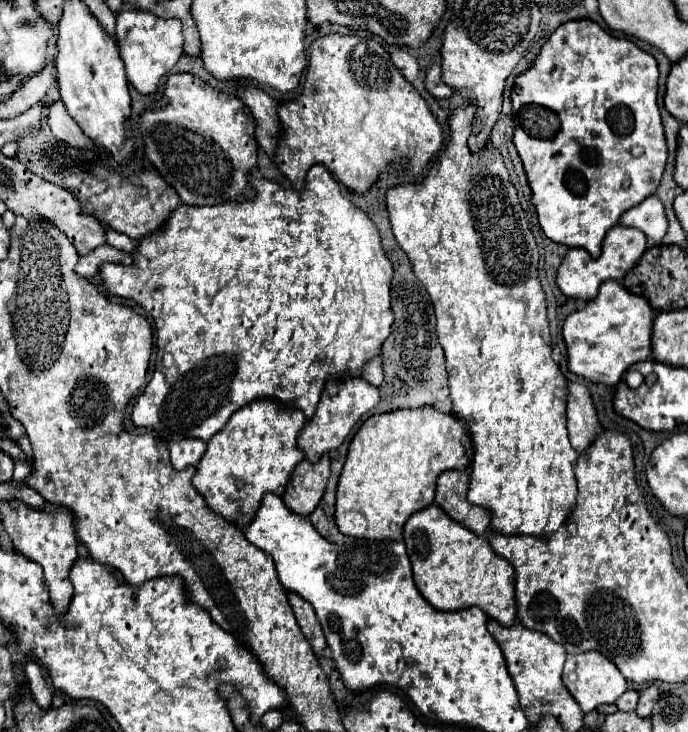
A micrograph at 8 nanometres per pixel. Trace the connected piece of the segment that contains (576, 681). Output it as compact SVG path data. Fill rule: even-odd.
M597 651L569 655L563 669L563 685L567 687L567 691L573 695L573 699L581 705L585 713L593 711L603 703L615 703L627 691L627 681L621 675L621 671L617 671L617 665L611 659L605 659L605 655Z

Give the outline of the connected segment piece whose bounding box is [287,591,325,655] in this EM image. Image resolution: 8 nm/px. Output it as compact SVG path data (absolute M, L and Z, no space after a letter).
M293 591L287 593L287 599L289 599L289 605L291 605L291 609L293 609L295 617L297 617L297 623L301 627L303 635L311 643L313 651L317 655L321 655L323 649L325 649L325 637L323 637L323 631L321 631L321 625L319 625L317 617L315 617L313 607L309 607L309 603L305 599L301 599L299 595L295 595Z

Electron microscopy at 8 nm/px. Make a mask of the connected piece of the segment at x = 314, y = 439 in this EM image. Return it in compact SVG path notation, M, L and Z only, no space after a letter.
M329 377L313 419L309 419L299 431L299 437L297 437L299 449L305 453L305 457L311 463L317 463L317 457L323 455L325 451L337 449L347 437L347 433L353 429L353 425L361 419L361 415L369 413L377 403L379 403L379 389L367 383L363 377L349 377L345 381Z

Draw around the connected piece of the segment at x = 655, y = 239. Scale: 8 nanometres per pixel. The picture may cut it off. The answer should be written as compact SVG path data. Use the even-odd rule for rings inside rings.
M655 195L647 197L643 203L625 211L621 215L619 223L625 227L635 227L635 229L643 231L647 241L653 245L659 245L667 233L665 209L663 209L663 203Z

